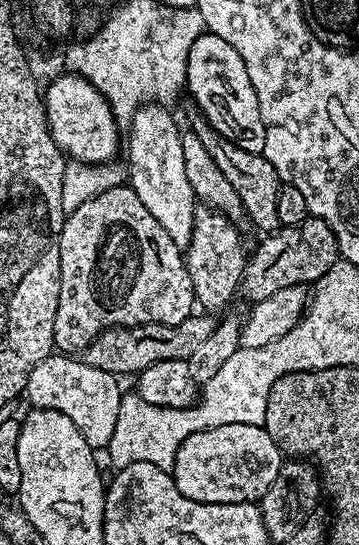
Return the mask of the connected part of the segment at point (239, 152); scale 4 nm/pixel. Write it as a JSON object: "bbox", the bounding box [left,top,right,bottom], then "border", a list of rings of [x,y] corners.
{"bbox":[185,105,282,233],"border":[[[189,105],[185,115],[189,118],[188,130],[193,131],[195,137],[199,137],[199,141],[203,141],[207,153],[211,153],[215,165],[219,165],[219,170],[223,172],[223,177],[227,177],[227,181],[231,181],[231,189],[235,189],[235,193],[239,193],[239,201],[245,210],[246,220],[250,224],[253,222],[261,230],[261,233],[272,233],[278,230],[281,227],[279,189],[282,181],[275,173],[275,165],[271,165],[271,161],[267,161],[264,153],[247,153],[247,149],[239,149],[239,145],[227,141],[227,137],[223,137],[211,126],[205,114],[196,105]]]}

